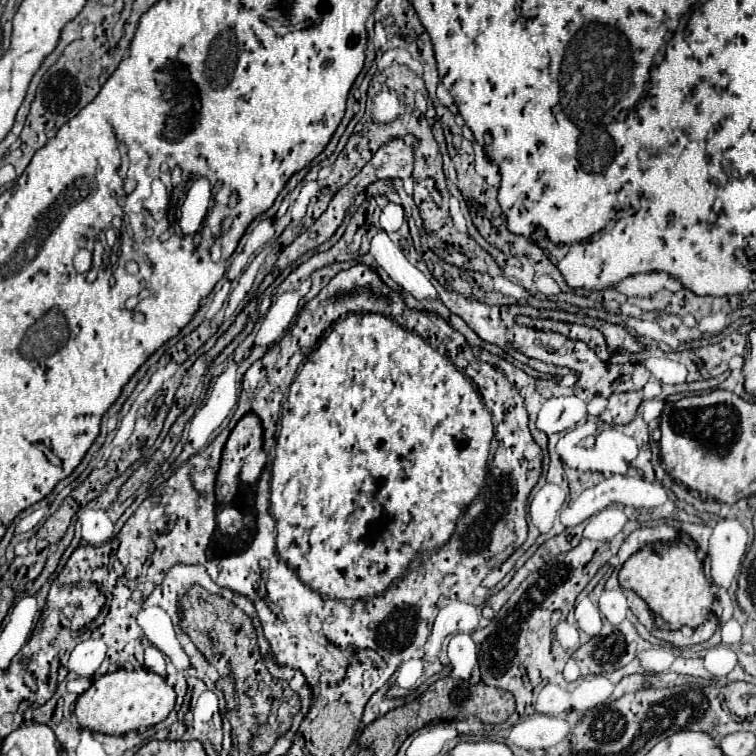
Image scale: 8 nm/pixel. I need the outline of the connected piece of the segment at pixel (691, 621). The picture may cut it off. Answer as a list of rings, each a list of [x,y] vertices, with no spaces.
[[[655,542],[633,554],[619,572],[619,584],[623,588],[629,588],[637,592],[651,608],[655,616],[661,616],[671,628],[697,628],[705,624],[707,616],[711,614],[711,605],[715,600],[715,594],[711,592],[711,586],[705,578],[703,564],[697,558],[695,550],[691,550],[687,544],[663,544]]]

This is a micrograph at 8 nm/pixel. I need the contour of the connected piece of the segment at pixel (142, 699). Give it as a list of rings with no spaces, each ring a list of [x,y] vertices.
[[[117,670],[93,680],[91,688],[77,698],[75,716],[81,728],[101,734],[125,734],[163,722],[175,706],[175,690],[151,670]]]

